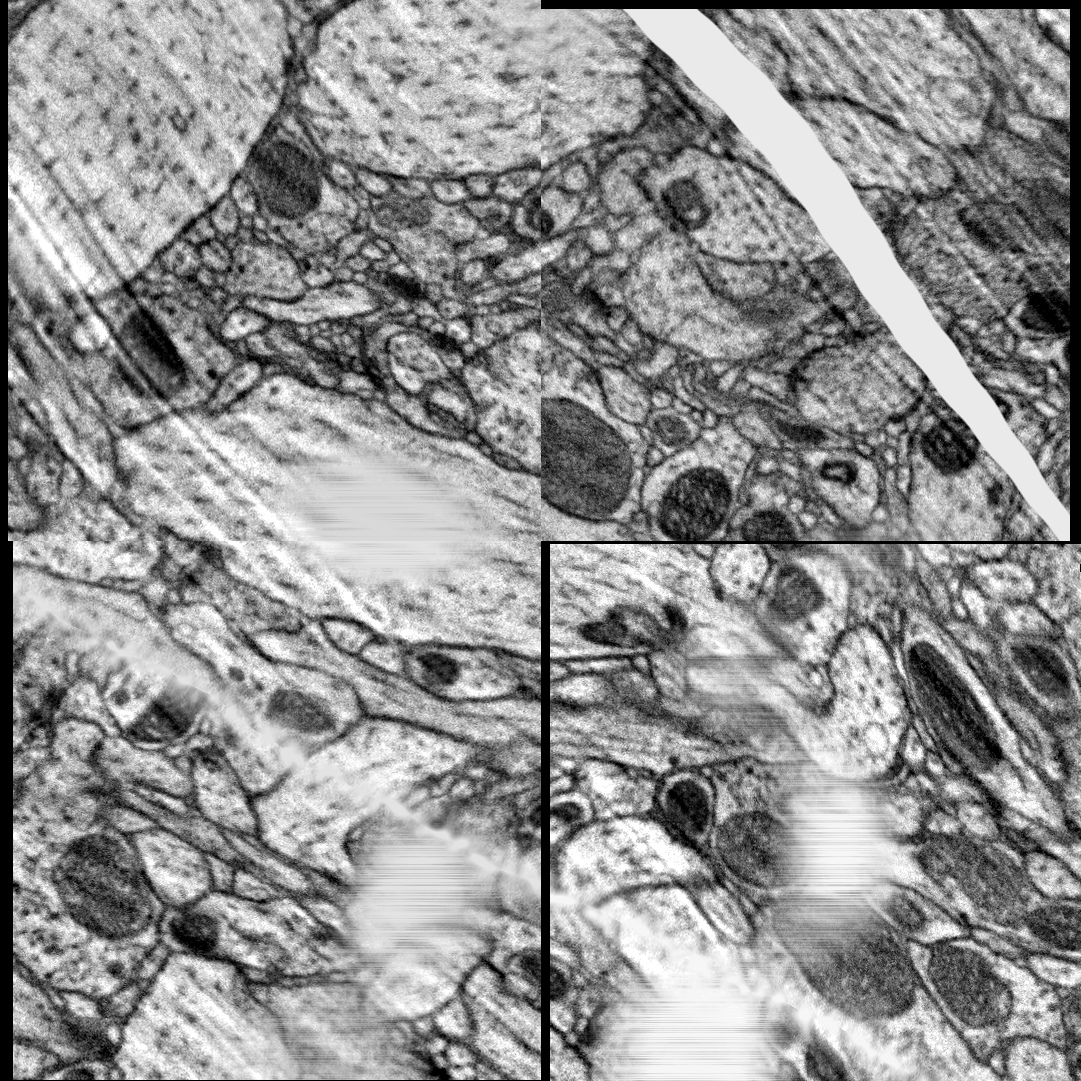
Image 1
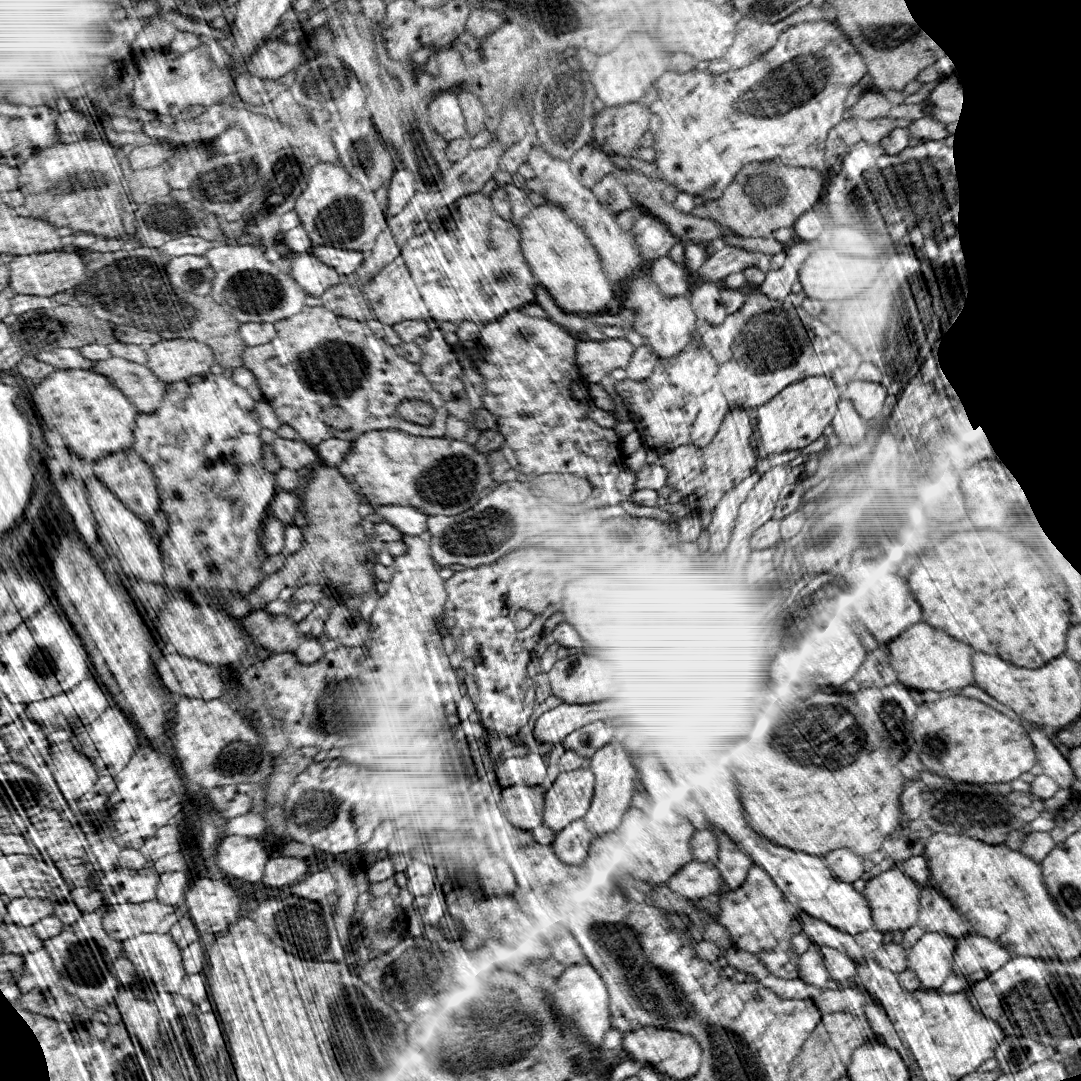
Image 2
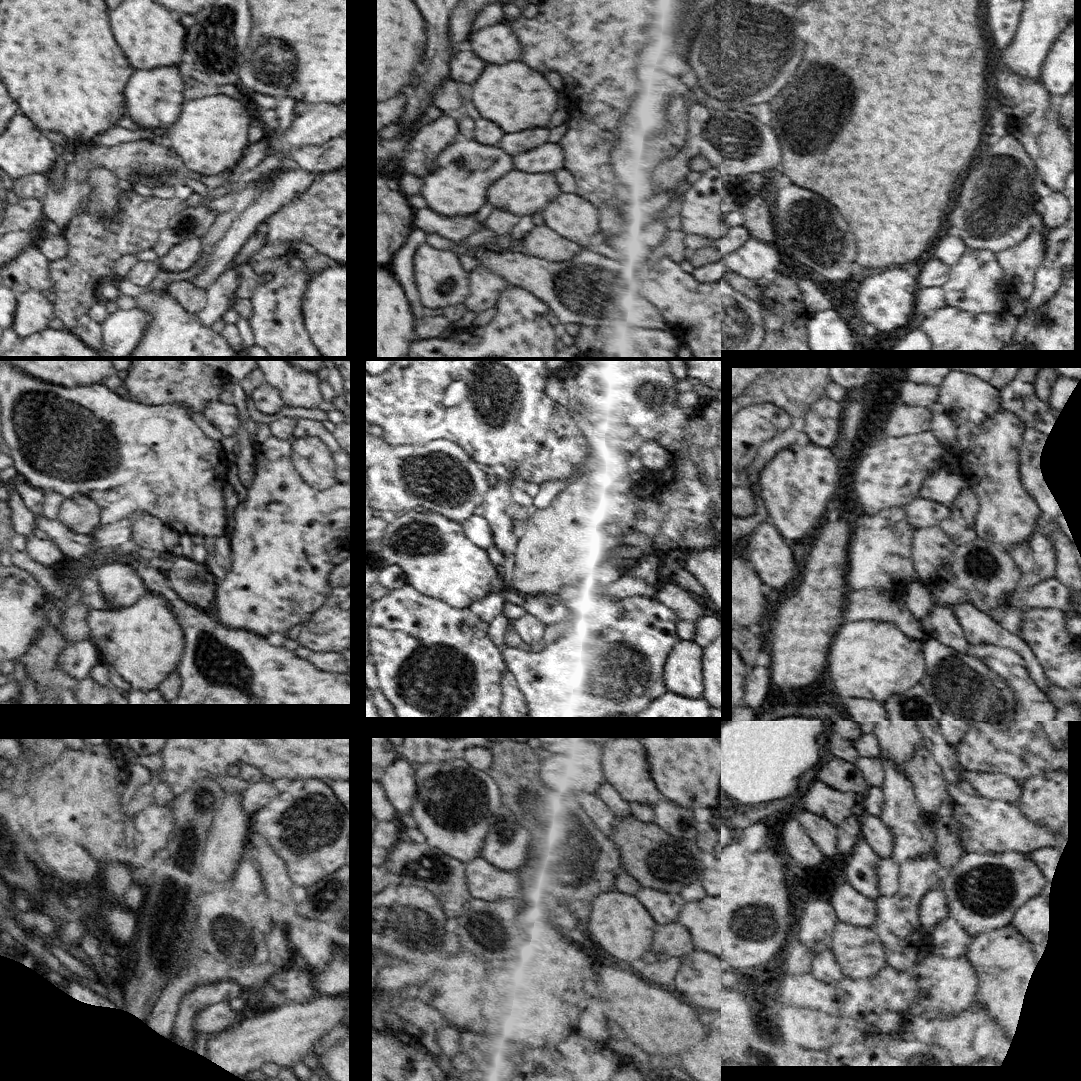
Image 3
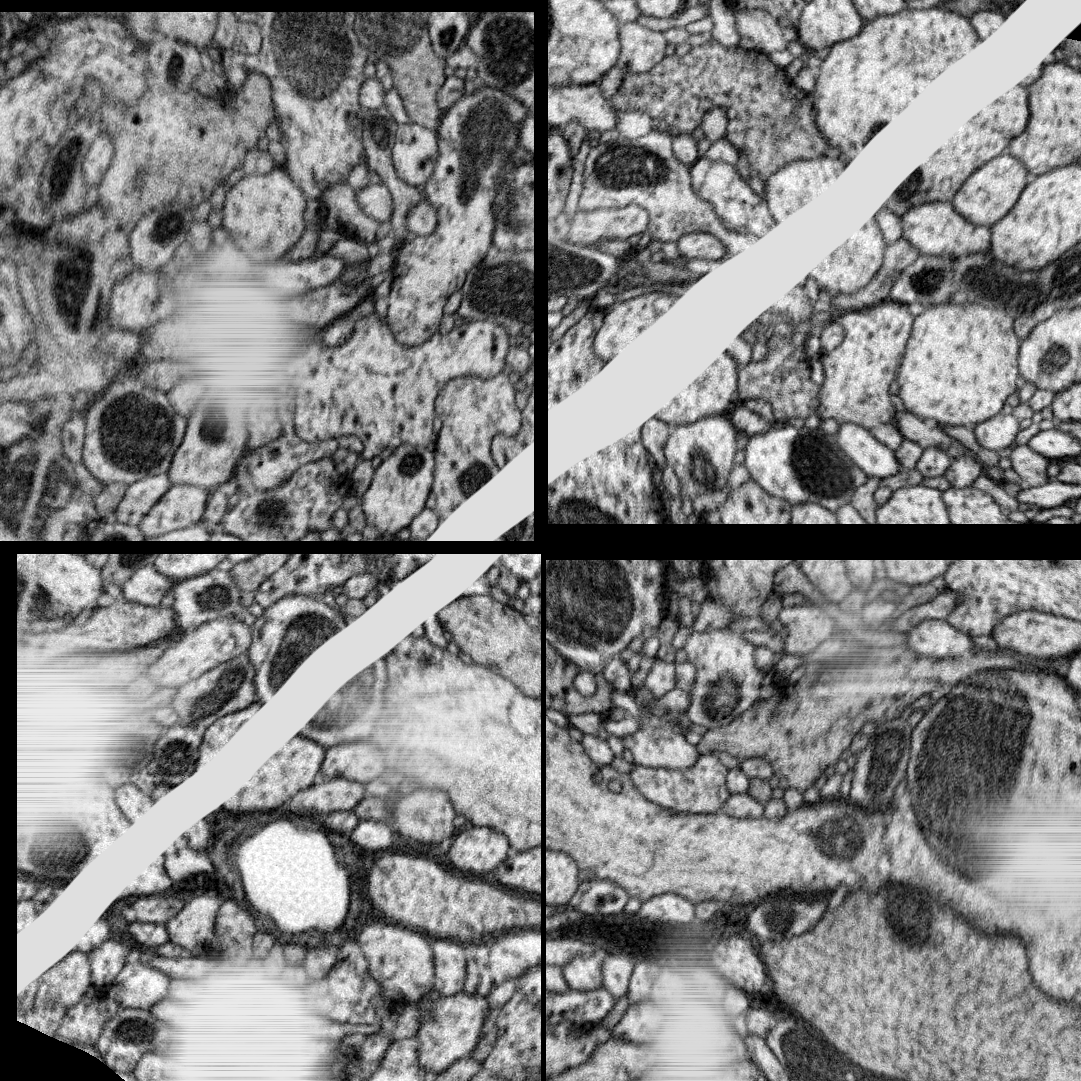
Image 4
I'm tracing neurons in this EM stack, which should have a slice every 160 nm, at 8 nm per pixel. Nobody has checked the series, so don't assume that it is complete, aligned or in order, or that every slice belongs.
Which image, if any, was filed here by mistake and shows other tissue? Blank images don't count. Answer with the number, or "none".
1

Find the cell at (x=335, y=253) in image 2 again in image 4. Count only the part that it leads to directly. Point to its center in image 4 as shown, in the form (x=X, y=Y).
(x=140, y=496)

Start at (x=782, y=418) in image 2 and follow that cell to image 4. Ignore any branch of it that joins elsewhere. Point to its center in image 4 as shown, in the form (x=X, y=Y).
(x=570, y=38)

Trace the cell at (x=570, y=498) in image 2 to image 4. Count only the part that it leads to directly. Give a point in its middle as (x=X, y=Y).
(x=465, y=484)

